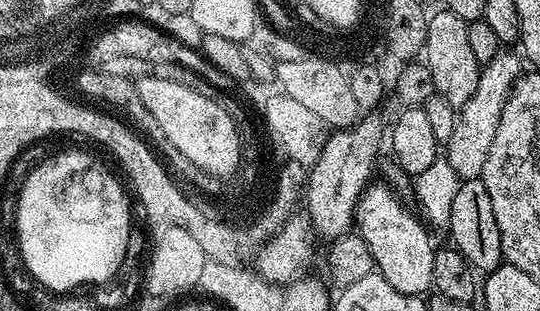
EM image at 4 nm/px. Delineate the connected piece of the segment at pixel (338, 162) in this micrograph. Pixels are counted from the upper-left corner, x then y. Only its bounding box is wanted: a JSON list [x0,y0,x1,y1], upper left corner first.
[304,115,384,239]

